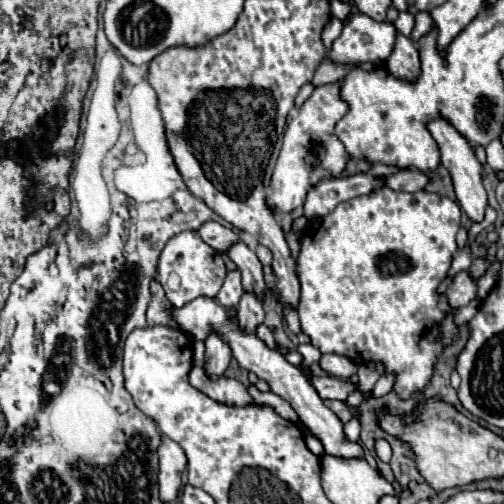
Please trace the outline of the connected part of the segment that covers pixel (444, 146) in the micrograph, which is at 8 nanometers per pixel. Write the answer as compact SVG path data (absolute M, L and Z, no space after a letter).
M437 116L435 120L429 120L427 130L431 132L431 136L435 138L435 142L439 146L441 164L451 172L459 206L465 210L465 214L471 220L481 220L485 214L485 208L487 208L487 194L485 194L485 188L481 182L481 162L477 160L473 146L469 144L469 140L463 134L455 132L455 128L451 128L451 124L447 124L447 120L443 120L441 116Z

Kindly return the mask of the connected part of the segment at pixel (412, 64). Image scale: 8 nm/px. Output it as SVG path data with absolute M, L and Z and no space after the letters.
M399 34L395 50L387 58L387 70L397 80L415 80L415 76L419 76L419 68L421 68L419 50L415 48L415 44L409 38Z

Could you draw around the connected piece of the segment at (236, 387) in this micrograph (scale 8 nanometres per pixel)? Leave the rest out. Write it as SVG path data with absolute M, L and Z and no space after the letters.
M193 366L191 374L189 374L189 382L197 390L207 394L209 398L223 402L223 404L249 406L253 402L247 386L243 386L239 380L225 378L225 376L221 376L219 380L211 380L211 376L207 376L207 372L201 366Z

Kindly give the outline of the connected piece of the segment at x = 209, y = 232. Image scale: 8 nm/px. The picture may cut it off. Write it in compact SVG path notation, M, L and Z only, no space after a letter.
M205 222L197 234L211 246L215 248L219 254L227 254L227 248L231 248L231 244L235 244L235 240L243 240L239 234L235 234L233 230L221 226L219 222Z

